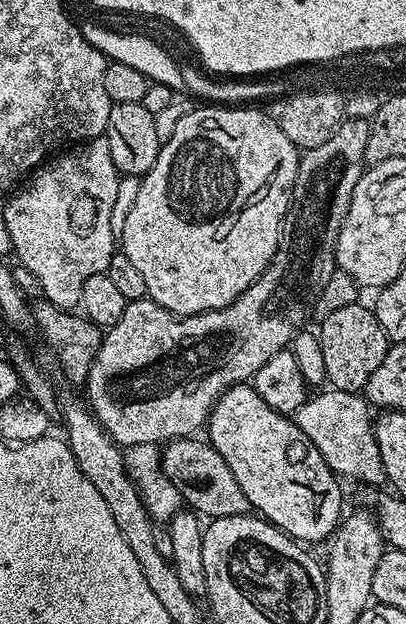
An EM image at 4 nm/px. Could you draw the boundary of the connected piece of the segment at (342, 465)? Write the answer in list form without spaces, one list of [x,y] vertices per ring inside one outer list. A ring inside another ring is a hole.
[[[331,387],[317,395],[309,396],[298,407],[294,420],[299,429],[322,451],[332,472],[344,477],[357,477],[368,485],[383,486],[388,480],[386,467],[382,467],[382,455],[378,451],[374,413],[367,400],[360,393],[351,393]],[[344,476],[344,477],[343,477]]]

